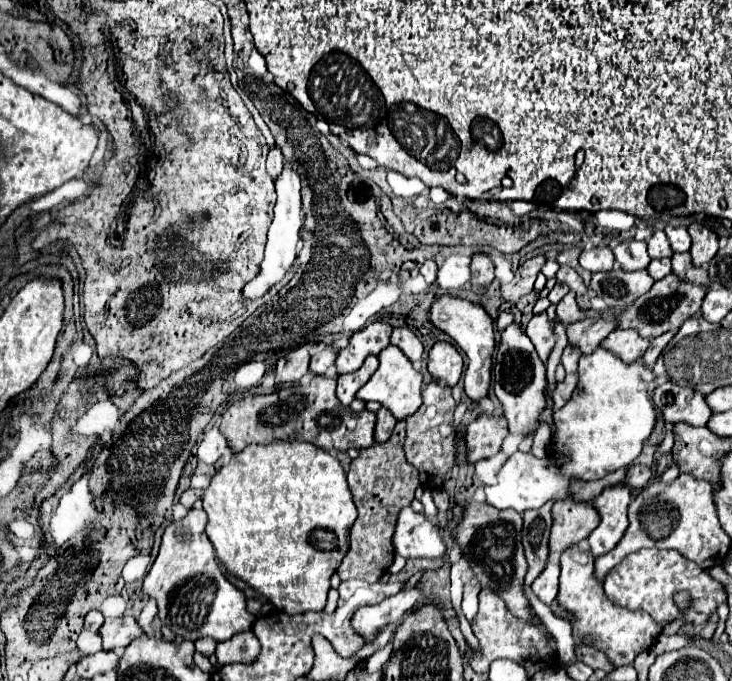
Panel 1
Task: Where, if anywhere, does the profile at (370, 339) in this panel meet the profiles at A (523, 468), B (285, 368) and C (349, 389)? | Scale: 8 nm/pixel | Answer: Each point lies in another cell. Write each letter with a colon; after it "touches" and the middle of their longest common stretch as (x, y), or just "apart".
A: apart
B: apart
C: touches (360, 365)

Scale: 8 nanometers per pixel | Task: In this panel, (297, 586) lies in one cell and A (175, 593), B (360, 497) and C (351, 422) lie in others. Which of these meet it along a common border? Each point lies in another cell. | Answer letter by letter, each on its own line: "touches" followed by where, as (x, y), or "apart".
A: touches (211, 543)
B: touches (353, 522)
C: touches (286, 440)

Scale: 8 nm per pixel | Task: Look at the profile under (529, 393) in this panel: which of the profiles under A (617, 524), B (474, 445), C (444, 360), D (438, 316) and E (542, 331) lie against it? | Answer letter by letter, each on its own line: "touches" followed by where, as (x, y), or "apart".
A: apart
B: touches (505, 423)
C: apart
D: touches (493, 361)
E: touches (534, 347)

